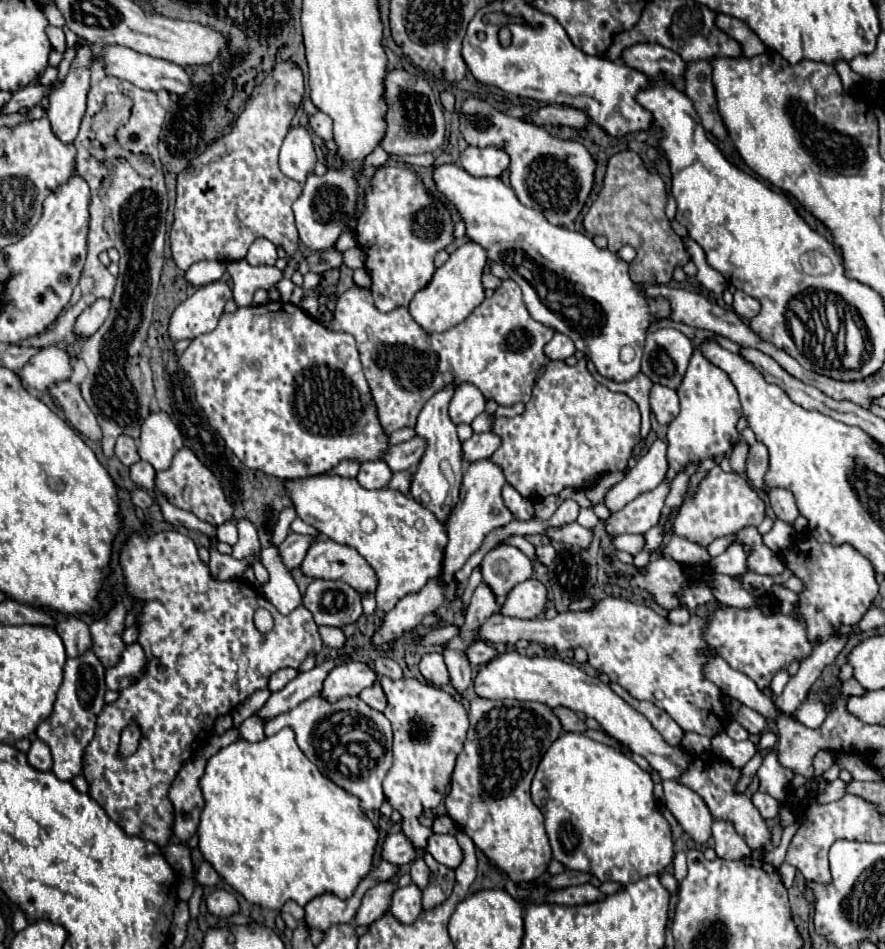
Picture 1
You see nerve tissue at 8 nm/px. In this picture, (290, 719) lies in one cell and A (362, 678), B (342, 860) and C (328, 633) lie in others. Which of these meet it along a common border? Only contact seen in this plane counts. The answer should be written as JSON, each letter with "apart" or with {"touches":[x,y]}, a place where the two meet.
{"A":{"touches":[337,700]},"B":{"touches":[317,766]},"C":"apart"}

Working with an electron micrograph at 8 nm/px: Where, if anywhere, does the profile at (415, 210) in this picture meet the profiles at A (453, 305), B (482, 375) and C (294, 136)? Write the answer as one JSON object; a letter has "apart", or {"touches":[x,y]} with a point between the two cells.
{"A":{"touches":[422,287]},"B":{"touches":[379,309]},"C":"apart"}

